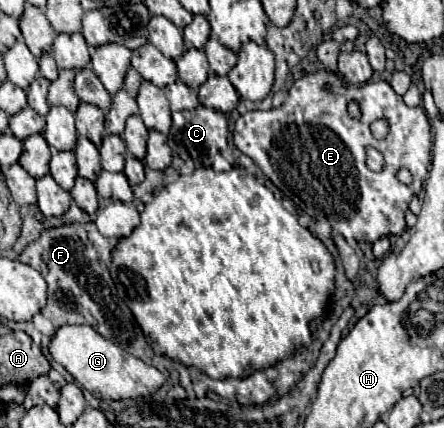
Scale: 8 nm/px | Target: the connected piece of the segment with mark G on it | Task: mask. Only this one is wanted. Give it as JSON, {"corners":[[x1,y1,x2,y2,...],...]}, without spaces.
{"corners":[[62,326,50,342,50,354,60,362,86,390,100,400,122,400,150,396,166,382,166,376,154,366,144,364,140,358,128,354,114,342,102,338,90,326]]}

